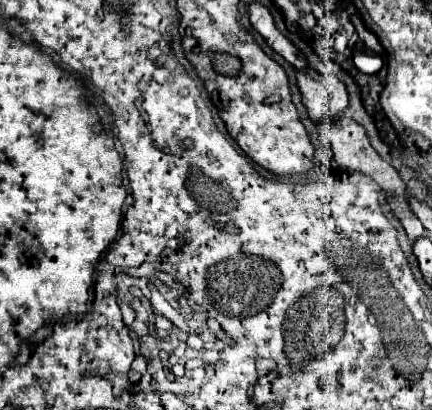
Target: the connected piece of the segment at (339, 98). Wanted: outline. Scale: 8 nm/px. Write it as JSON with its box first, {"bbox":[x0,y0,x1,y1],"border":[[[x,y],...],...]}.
{"bbox":[296,68,348,122],"border":[[[314,68],[296,70],[302,104],[312,122],[322,122],[326,116],[338,116],[348,106],[346,86],[334,74],[320,74]]]}

